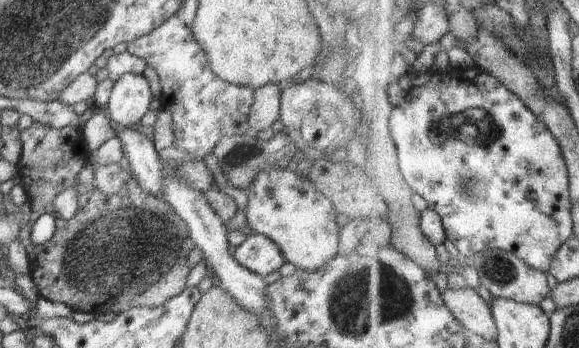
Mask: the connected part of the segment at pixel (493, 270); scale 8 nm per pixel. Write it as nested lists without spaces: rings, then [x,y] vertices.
[[[502,249],[482,251],[470,262],[477,269],[481,284],[490,291],[494,299],[505,298],[519,303],[540,305],[553,292],[549,286],[548,274],[531,267],[513,252],[503,251]]]

